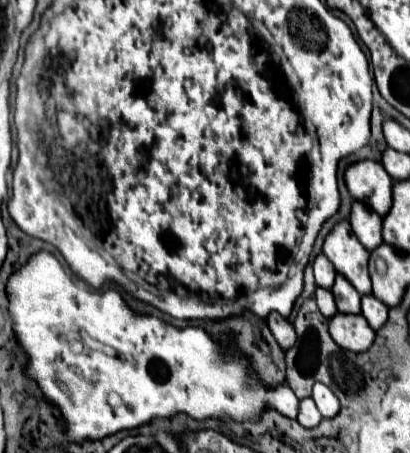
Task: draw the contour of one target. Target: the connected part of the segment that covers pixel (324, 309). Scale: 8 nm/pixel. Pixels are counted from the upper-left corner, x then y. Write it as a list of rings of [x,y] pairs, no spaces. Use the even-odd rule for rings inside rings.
[[[319,287],[315,291],[315,303],[317,303],[319,311],[323,313],[323,317],[327,317],[327,319],[331,319],[337,313],[335,299],[333,299],[333,293],[331,291],[321,291],[321,287]]]

